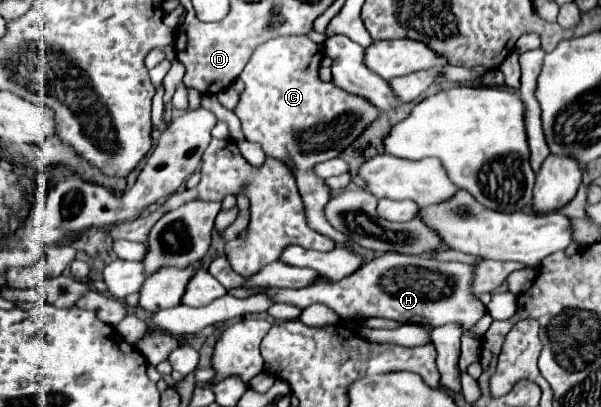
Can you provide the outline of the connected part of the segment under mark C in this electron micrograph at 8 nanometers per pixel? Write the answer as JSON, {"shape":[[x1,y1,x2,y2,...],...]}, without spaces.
{"shape":[[303,35,275,37,261,43,241,73,245,91,233,113,239,117,247,141,259,143,267,157,291,163,305,205,307,225,335,243,347,245,349,239,335,231,323,215,325,203,329,201,329,187,323,179,315,177,313,165,337,157,379,113,369,101,349,95,333,83,319,81,317,69,321,57,323,45,317,45]]}

